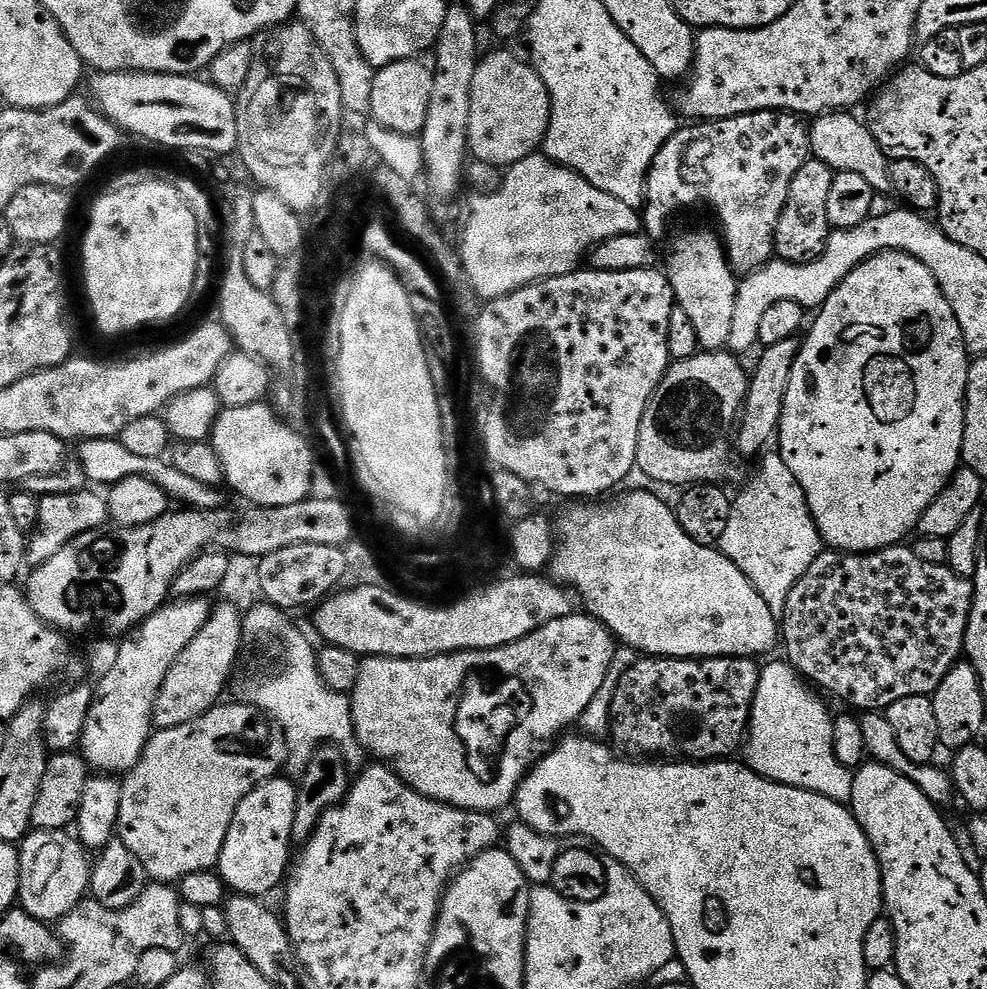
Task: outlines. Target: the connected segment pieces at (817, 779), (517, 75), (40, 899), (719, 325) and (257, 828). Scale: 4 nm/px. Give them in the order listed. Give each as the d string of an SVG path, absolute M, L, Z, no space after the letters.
M783 659L771 660L760 669L752 717L748 720L748 734L742 748L743 759L753 772L776 784L810 790L839 804L848 804L852 799L854 772L842 766L834 754L834 716L824 705L825 697L791 664Z
M508 52L487 53L474 70L468 127L471 155L503 169L522 162L543 145L551 113L552 99L527 59L519 60Z
M29 831L19 845L18 851L20 854L18 904L26 910L26 914L45 922L59 922L89 895L88 879L92 877L90 856L71 831Z
M696 228L693 232L682 233L672 244L666 275L672 283L678 307L686 310L694 331L698 334L701 349L719 352L728 348L730 329L734 323L738 276L728 263L723 239L715 231L712 232Z
M277 774L250 790L250 794L238 802L238 810L234 810L234 822L230 822L226 830L226 842L222 842L218 865L221 878L233 893L264 898L267 892L274 891L276 887L279 889L285 883L293 855L292 831L298 788L293 781L291 784L282 777Z

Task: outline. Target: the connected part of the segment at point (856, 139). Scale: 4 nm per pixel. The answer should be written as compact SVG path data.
M841 110L815 117L808 130L808 146L811 155L815 159L826 162L826 166L830 166L833 173L862 174L862 178L866 178L866 182L870 182L870 186L878 194L891 193L890 170L892 165L888 153L880 147L880 143L874 138L867 123L861 117L859 120L858 117L852 115L856 114Z

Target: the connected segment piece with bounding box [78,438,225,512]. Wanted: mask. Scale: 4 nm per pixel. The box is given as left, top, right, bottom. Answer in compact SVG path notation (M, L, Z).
M119 439L86 440L79 445L79 448L80 465L93 485L111 486L122 482L122 478L144 476L150 482L157 484L175 503L177 500L180 503L177 505L183 506L185 509L197 512L219 512L225 507L224 496L220 493L219 487L206 486L202 482L188 477L187 474L181 474L167 459L137 458L136 455L130 454L130 450L126 450L126 446L120 444Z

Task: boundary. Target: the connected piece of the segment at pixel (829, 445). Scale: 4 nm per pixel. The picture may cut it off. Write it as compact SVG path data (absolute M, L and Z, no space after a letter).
M880 252L865 264L860 264L829 294L815 316L816 321L813 324L811 321L803 337L794 370L790 370L790 386L786 390L786 402L780 419L778 453L801 483L810 514L820 531L820 539L829 549L838 552L877 552L903 545L907 541L904 539L919 529L926 506L942 494L946 482L962 464L964 395L968 389L970 353L964 344L958 318L954 318L954 310L950 310L950 302L946 302L934 274L930 274L918 258L905 252Z

